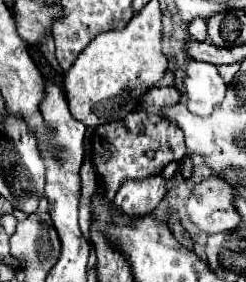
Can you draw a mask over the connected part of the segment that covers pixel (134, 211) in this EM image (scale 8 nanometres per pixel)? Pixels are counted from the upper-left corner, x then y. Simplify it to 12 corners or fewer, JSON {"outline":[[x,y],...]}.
{"outline":[[158,174],[126,182],[114,202],[128,218],[150,214],[166,196]]}

